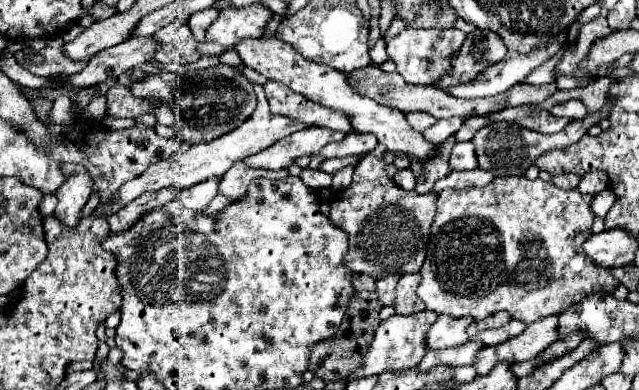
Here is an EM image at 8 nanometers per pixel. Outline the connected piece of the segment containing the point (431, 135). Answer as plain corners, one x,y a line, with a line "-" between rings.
459,117
439,119
433,127
429,127
429,129
425,131
425,139
427,139
427,141
431,141
433,145
439,145
439,143
443,143
449,135
457,133
457,131
459,131
459,127
461,127
463,123
465,123
465,121
461,121

